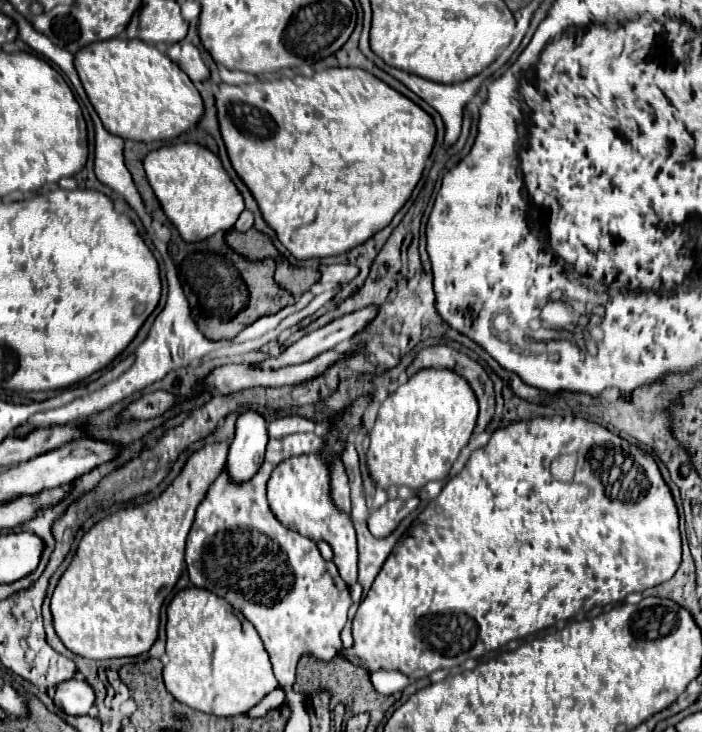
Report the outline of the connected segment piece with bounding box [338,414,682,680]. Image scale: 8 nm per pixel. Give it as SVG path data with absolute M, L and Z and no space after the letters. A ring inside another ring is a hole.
M572 414L566 416L552 416L552 418L532 418L522 422L512 422L506 428L494 430L490 442L484 448L478 448L472 452L468 462L464 464L462 472L456 474L446 482L440 496L432 500L418 516L418 524L410 530L408 536L404 536L396 548L392 550L392 556L384 562L384 568L380 570L380 576L376 576L372 588L368 590L366 598L360 602L360 608L352 620L352 638L354 646L352 650L338 650L338 654L352 664L376 672L376 670L396 670L402 672L414 680L430 676L434 670L440 668L452 668L464 664L468 658L478 658L490 650L496 650L498 646L524 638L532 632L538 632L546 626L556 624L558 620L566 620L580 610L590 610L594 606L606 606L612 602L622 602L632 592L644 592L646 588L658 586L674 576L674 572L680 566L682 550L680 550L680 530L678 530L678 510L674 504L674 498L670 494L670 488L666 486L656 460L644 452L638 444L632 444L618 434L608 432L606 428L588 422L584 418L576 418ZM562 454L574 454L578 456L576 472L570 482L560 482L550 474L550 464L554 456ZM586 488L588 494L584 496L582 490Z

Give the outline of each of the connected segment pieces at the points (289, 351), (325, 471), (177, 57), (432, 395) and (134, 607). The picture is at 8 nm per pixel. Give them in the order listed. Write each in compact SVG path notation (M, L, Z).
M364 308L360 312L332 320L330 324L306 334L304 338L300 338L298 342L288 346L280 356L266 358L256 366L272 370L272 368L310 362L312 358L320 356L326 350L332 350L334 346L348 344L348 340L352 340L352 336L356 336L356 332L360 332L360 328L364 328L364 324L368 322L368 316L372 316L372 308Z
M304 454L296 458L288 458L280 462L268 480L268 504L272 514L288 528L294 530L310 540L324 540L330 544L336 564L342 580L352 586L356 584L358 576L358 550L356 550L356 532L352 524L352 516L348 512L342 512L336 508L336 504L330 498L330 468L328 468L328 456L316 454Z
M180 40L172 46L168 46L168 58L172 62L176 62L188 76L192 82L204 82L208 78L208 68L202 62L202 56L198 52L196 46L192 46L186 40Z
M448 368L418 370L378 408L376 422L370 430L370 448L366 456L372 478L384 488L396 484L396 486L408 486L410 490L420 490L432 480L444 480L452 464L456 462L460 450L468 444L472 430L476 426L476 418L478 418L478 400L470 384L460 374Z
M228 442L194 452L174 482L158 496L96 522L60 576L50 600L52 624L64 646L84 658L140 656L158 636L160 608L182 574L184 546L196 506L226 464Z

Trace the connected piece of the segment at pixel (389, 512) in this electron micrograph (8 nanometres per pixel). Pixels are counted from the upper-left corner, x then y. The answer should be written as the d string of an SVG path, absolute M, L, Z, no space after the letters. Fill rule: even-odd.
M410 498L410 500L388 500L384 506L380 506L378 510L374 510L368 518L368 528L372 532L372 536L376 538L384 538L388 534L394 532L394 528L400 524L400 520L410 514L416 506L418 506L418 498Z

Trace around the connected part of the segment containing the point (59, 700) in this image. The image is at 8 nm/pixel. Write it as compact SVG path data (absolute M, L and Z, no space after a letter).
M72 678L56 686L54 704L68 716L84 716L94 706L94 692L86 680Z

